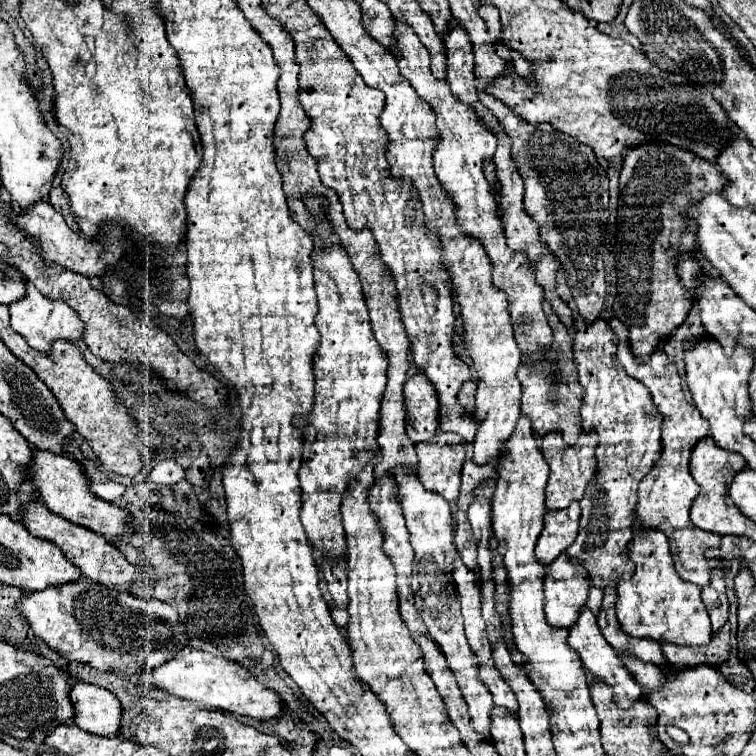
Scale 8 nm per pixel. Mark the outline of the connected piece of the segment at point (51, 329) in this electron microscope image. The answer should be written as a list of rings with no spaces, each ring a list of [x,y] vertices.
[[[29,283],[29,291],[27,291],[27,297],[21,299],[21,303],[13,303],[13,307],[9,307],[11,311],[11,327],[21,335],[25,337],[25,341],[41,351],[41,353],[51,353],[51,345],[53,341],[57,339],[63,339],[63,341],[71,341],[71,343],[77,343],[85,331],[79,315],[69,309],[65,303],[61,301],[51,301],[49,297],[41,295],[31,283]]]

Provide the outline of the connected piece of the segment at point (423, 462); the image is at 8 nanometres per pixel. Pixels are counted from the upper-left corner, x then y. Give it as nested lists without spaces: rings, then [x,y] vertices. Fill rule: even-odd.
[[[439,431],[431,441],[417,443],[415,451],[419,455],[419,481],[423,487],[439,493],[449,503],[457,501],[465,463],[465,443],[457,443],[457,435]]]

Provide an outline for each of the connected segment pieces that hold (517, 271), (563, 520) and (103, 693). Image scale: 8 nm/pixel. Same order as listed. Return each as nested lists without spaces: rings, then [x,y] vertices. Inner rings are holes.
[[[395,21],[395,31],[393,31],[397,43],[389,49],[397,57],[397,65],[401,75],[411,83],[411,87],[431,105],[431,109],[437,115],[437,149],[433,153],[433,165],[435,173],[443,185],[443,191],[449,193],[453,205],[455,205],[455,215],[457,223],[461,227],[461,233],[479,239],[489,261],[493,263],[493,285],[501,291],[505,291],[507,301],[509,301],[509,315],[511,315],[511,325],[515,331],[515,339],[521,351],[521,365],[533,367],[537,361],[543,361],[545,351],[551,349],[553,343],[553,331],[547,325],[547,317],[543,313],[543,291],[533,283],[533,271],[529,269],[527,255],[525,253],[515,253],[509,251],[501,221],[497,217],[497,201],[495,195],[491,193],[491,185],[483,175],[483,159],[493,157],[493,147],[497,145],[495,135],[485,127],[483,119],[475,113],[471,105],[461,103],[459,99],[453,97],[451,89],[447,83],[441,83],[435,79],[431,73],[431,59],[429,51],[425,45],[417,39],[415,31],[401,23]]]
[[[571,503],[565,511],[545,513],[545,529],[535,547],[535,557],[541,565],[551,565],[569,545],[573,545],[579,533],[579,517],[579,503]]]
[[[77,683],[71,691],[71,701],[77,711],[77,727],[101,737],[113,737],[119,733],[123,707],[107,689],[93,683]]]

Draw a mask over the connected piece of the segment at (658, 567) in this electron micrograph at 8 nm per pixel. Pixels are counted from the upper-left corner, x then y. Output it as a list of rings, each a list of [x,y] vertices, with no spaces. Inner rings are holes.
[[[641,529],[629,543],[629,559],[635,563],[635,573],[629,581],[617,585],[615,613],[621,629],[631,637],[645,637],[657,643],[707,645],[711,641],[711,621],[701,599],[701,587],[685,583],[677,575],[665,535]]]

